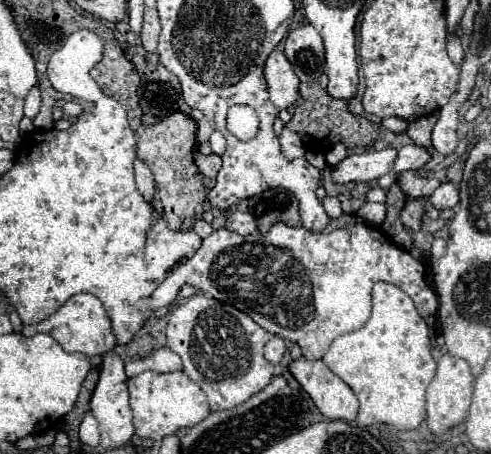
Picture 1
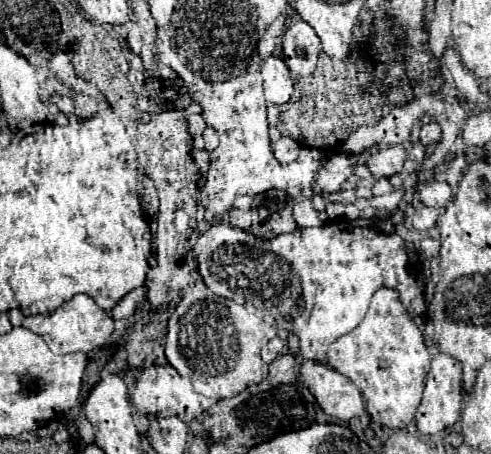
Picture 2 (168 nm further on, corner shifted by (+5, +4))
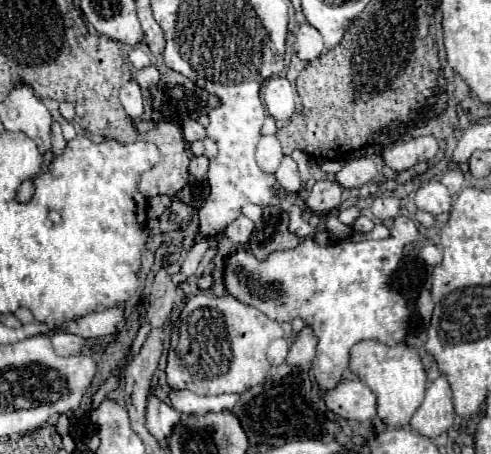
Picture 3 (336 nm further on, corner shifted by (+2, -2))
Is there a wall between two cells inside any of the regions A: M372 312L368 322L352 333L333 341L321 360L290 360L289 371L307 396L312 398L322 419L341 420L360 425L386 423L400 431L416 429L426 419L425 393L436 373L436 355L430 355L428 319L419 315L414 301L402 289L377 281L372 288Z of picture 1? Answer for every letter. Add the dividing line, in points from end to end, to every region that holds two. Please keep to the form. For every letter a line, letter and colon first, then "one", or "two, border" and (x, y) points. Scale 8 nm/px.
A: two, border (321, 360), (353, 391), (358, 401), (355, 422)

